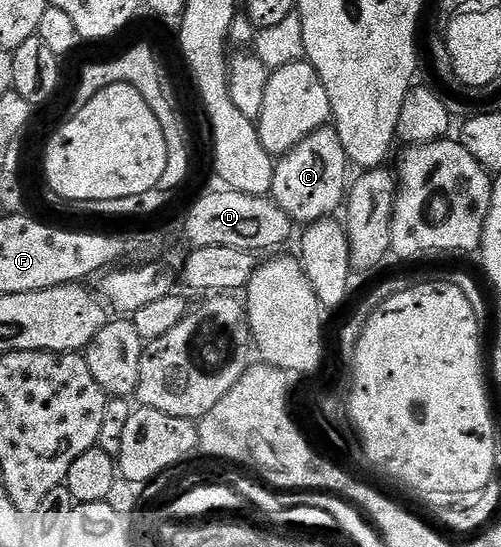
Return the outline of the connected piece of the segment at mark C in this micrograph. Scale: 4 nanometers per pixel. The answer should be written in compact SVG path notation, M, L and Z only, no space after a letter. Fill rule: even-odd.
M334 127L318 129L275 161L269 196L296 226L312 225L317 220L340 212L349 189L347 169L349 162L337 130Z

